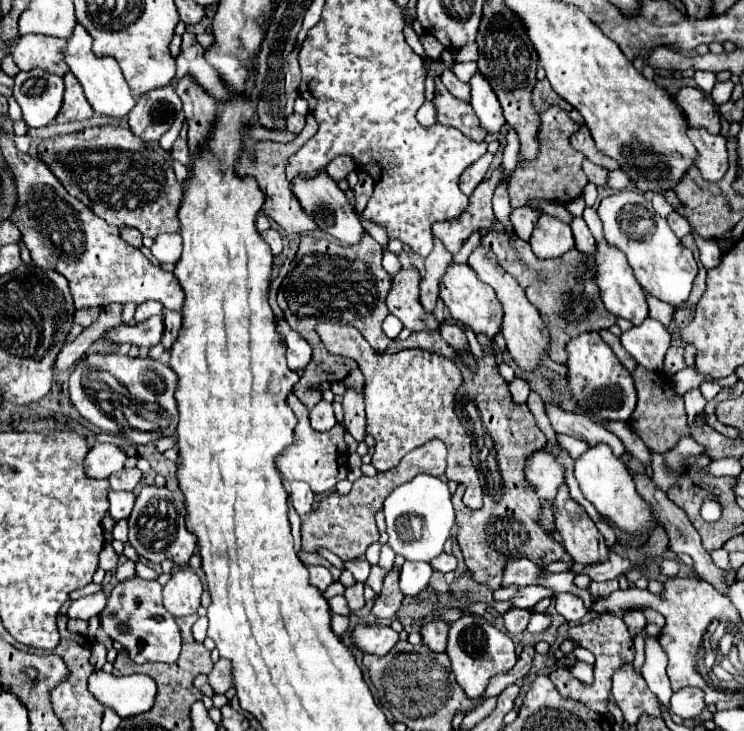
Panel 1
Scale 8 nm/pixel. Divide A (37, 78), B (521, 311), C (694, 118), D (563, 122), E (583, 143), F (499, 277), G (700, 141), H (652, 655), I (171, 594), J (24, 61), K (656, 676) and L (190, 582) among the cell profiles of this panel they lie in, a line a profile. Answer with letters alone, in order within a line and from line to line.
A
B F
C
D
E
G
H K
I L
J

